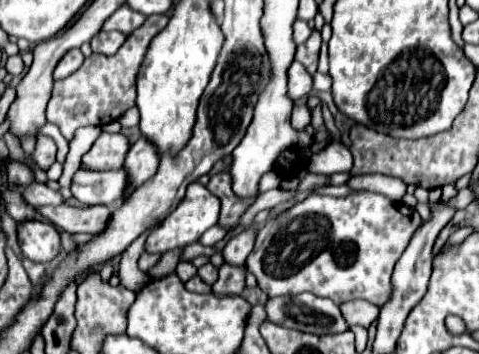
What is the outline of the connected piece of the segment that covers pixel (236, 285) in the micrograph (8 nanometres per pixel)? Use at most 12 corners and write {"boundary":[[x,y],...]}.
{"boundary":[[231,264],[219,268],[213,294],[241,294],[245,268]]}

